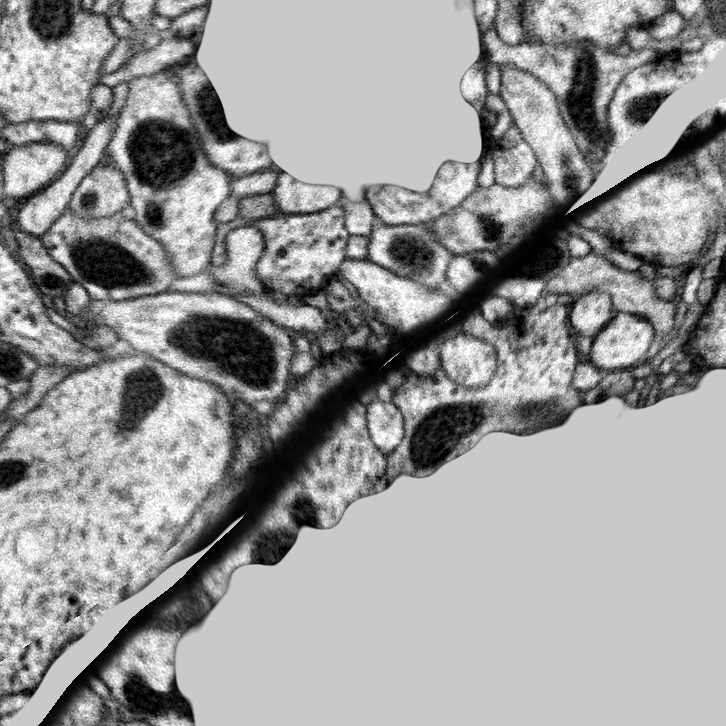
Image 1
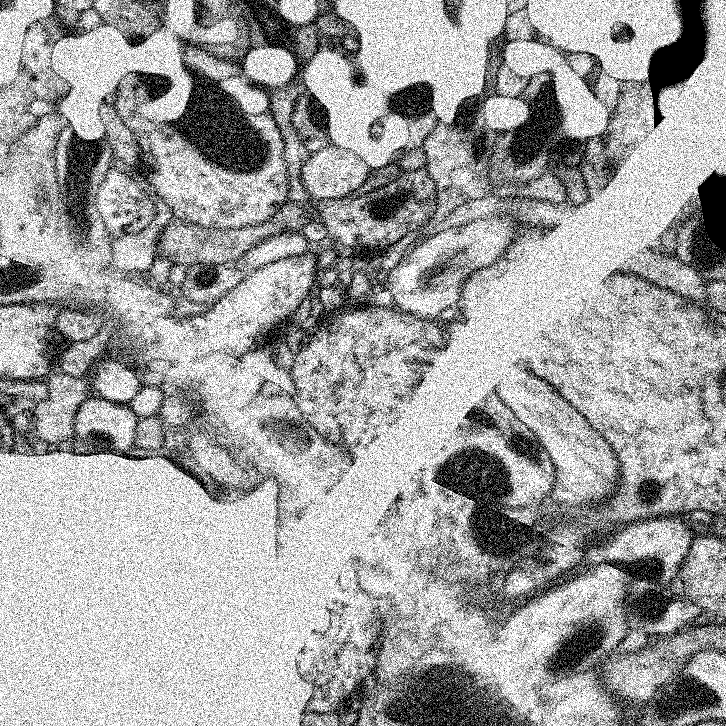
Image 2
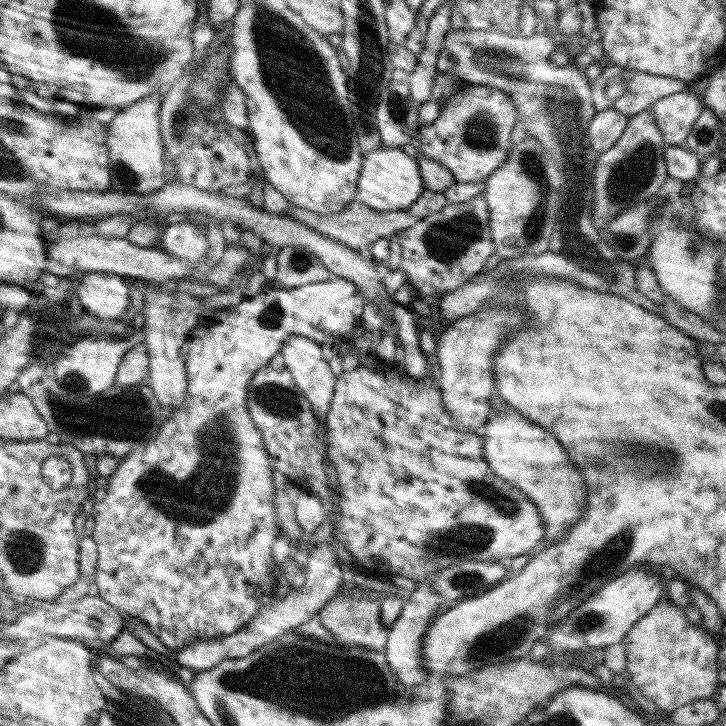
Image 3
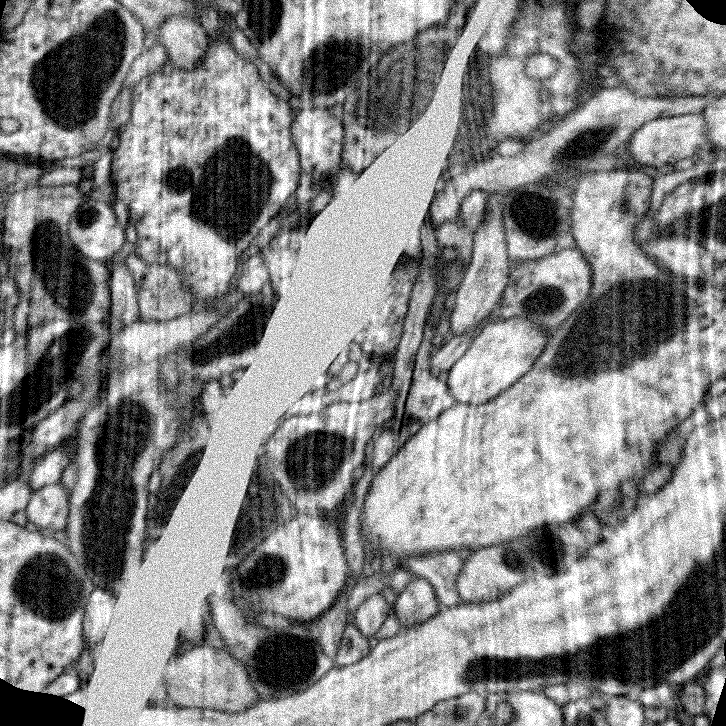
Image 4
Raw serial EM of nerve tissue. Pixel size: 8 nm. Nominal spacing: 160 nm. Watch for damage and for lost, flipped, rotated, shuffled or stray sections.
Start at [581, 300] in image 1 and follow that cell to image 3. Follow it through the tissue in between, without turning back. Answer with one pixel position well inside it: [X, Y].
[104, 295]

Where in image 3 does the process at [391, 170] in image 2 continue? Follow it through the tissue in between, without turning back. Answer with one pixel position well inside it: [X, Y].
[360, 224]

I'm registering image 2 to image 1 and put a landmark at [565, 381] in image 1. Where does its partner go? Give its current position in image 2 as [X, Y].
[159, 442]

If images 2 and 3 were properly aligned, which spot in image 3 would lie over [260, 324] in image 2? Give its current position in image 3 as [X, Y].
[325, 328]

